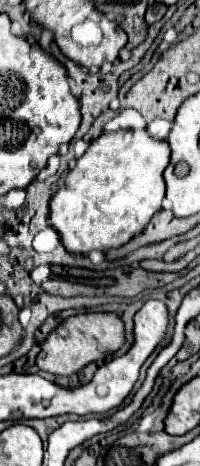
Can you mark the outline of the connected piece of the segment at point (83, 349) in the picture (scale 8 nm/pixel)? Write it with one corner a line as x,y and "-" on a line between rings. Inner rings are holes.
111,312
77,314
63,320
59,328
65,328
67,334
61,336
59,330
53,330
43,342
41,352
37,354
37,366
55,376
73,376
81,368
85,368
89,362
103,360
105,356
117,352
125,342
125,324
117,314
111,314

